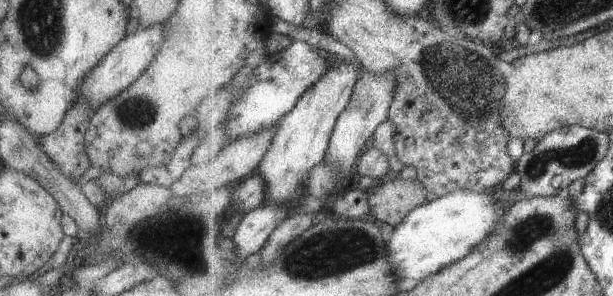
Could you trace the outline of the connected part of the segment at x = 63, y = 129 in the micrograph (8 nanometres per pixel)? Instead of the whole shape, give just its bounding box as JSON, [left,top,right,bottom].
[38,100,93,184]

